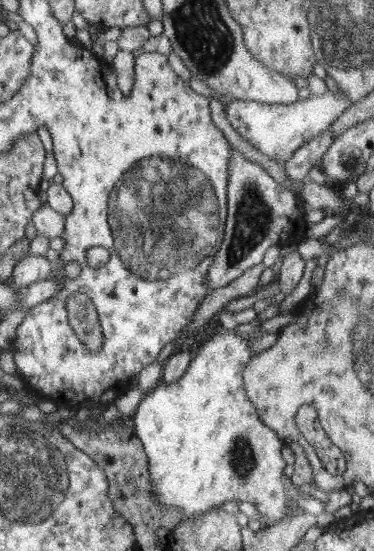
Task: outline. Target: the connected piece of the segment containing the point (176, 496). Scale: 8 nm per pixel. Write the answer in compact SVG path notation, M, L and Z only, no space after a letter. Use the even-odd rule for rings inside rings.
M220 325L216 335L200 343L194 359L189 351L179 350L166 359L158 387L143 396L132 416L134 435L140 439L149 459L153 498L166 509L181 509L183 517L179 523L192 517L198 523L202 514L212 511L211 507L227 501L252 503L261 513L261 529L274 525L289 513L289 499L323 520L331 517L324 502L304 497L291 477L284 475L286 462L282 458L282 449L285 443L260 419L256 406L248 397L244 368L250 364L256 350L236 329L225 329Z

